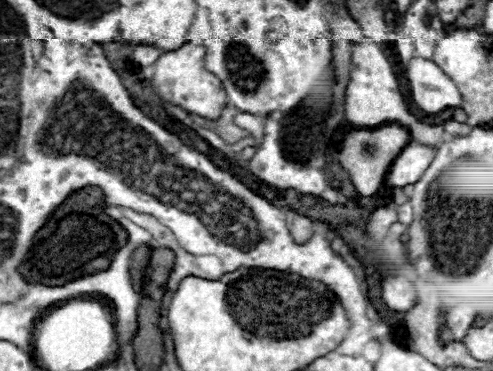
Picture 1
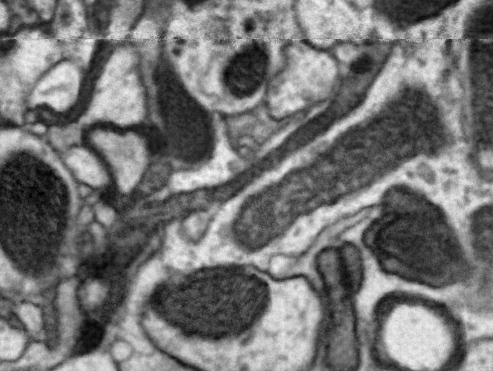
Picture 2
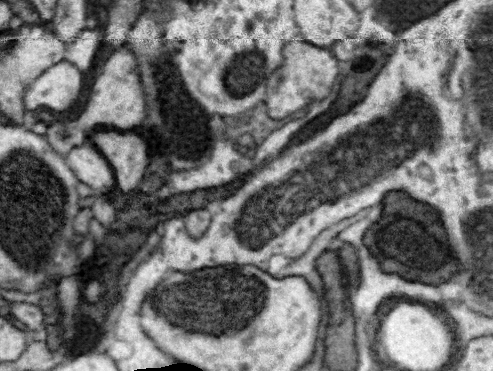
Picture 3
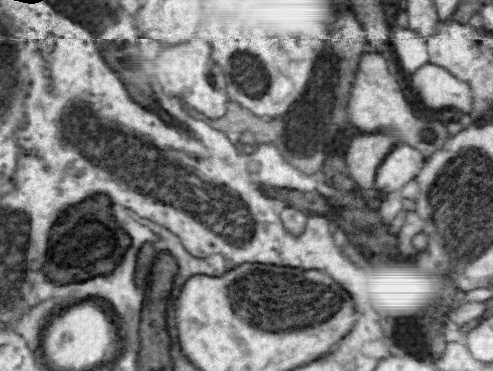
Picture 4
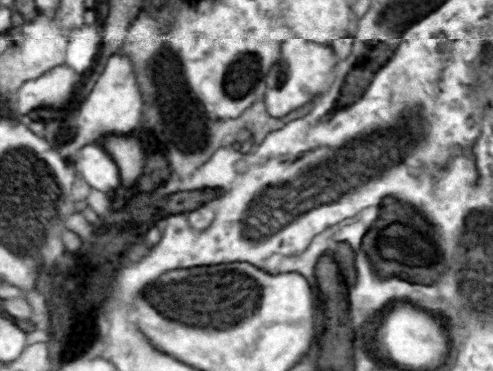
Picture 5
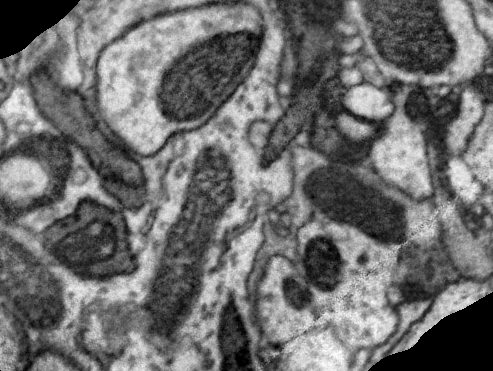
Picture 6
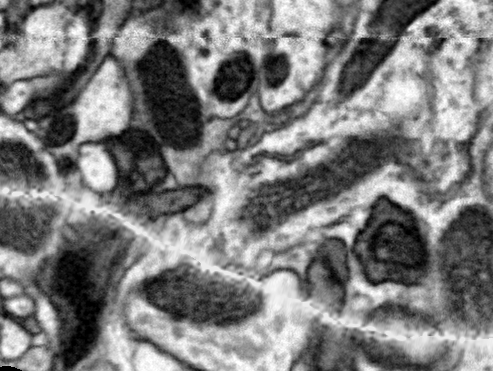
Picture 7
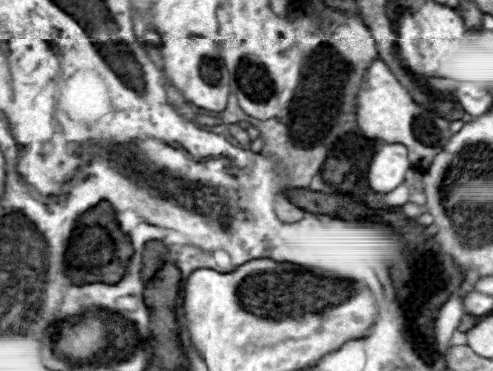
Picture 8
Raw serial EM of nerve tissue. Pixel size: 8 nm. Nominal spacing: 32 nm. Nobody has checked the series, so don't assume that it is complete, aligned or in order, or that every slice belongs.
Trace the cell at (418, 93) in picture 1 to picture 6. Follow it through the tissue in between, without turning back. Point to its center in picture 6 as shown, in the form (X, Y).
(455, 132)

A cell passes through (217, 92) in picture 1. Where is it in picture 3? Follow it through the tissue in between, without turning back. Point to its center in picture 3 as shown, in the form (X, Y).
(309, 72)

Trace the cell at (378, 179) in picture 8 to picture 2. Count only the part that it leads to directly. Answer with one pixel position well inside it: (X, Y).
(88, 168)

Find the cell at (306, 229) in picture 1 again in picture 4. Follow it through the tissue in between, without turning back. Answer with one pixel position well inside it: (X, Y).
(293, 221)

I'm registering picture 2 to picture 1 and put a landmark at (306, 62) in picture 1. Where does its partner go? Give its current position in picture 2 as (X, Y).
(186, 62)

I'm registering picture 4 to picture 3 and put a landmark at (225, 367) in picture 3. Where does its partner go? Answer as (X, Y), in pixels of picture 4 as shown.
(267, 367)

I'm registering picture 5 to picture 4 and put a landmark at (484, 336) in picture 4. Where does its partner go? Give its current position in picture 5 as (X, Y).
(8, 336)

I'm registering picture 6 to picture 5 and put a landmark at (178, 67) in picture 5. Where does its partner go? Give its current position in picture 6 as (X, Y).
(376, 229)

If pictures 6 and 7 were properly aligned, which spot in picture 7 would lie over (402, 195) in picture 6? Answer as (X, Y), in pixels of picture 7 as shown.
(131, 75)

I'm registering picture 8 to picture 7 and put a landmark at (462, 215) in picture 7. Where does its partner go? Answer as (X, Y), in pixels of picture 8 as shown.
(25, 216)

